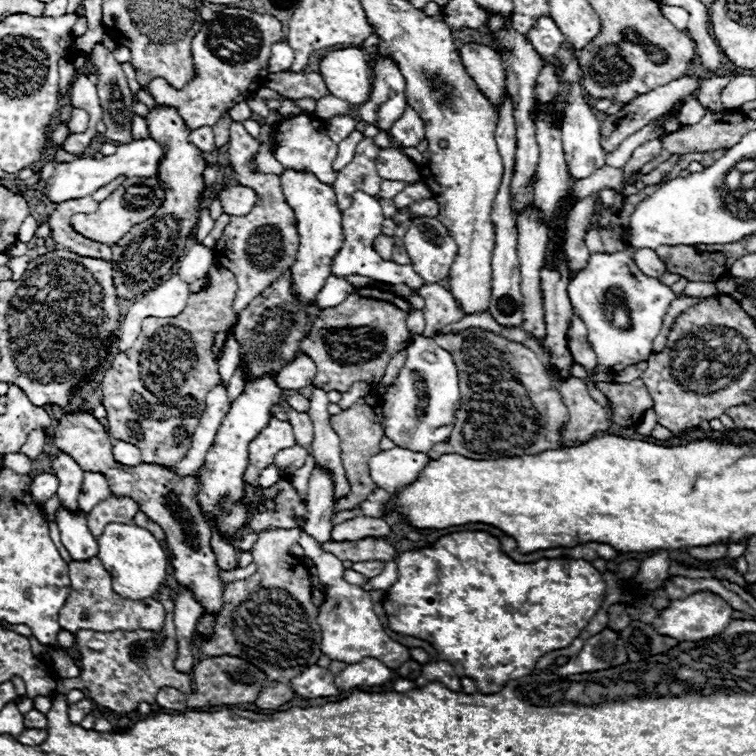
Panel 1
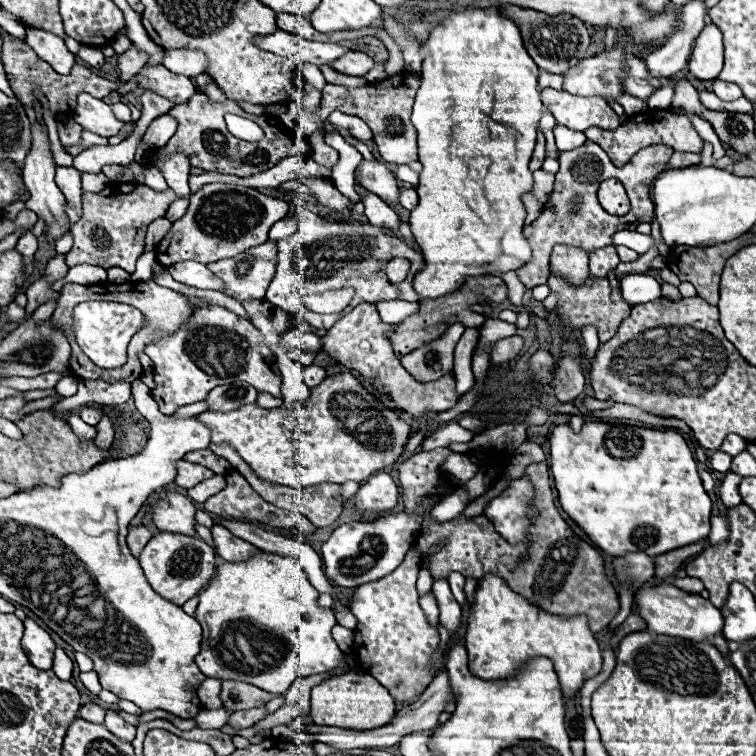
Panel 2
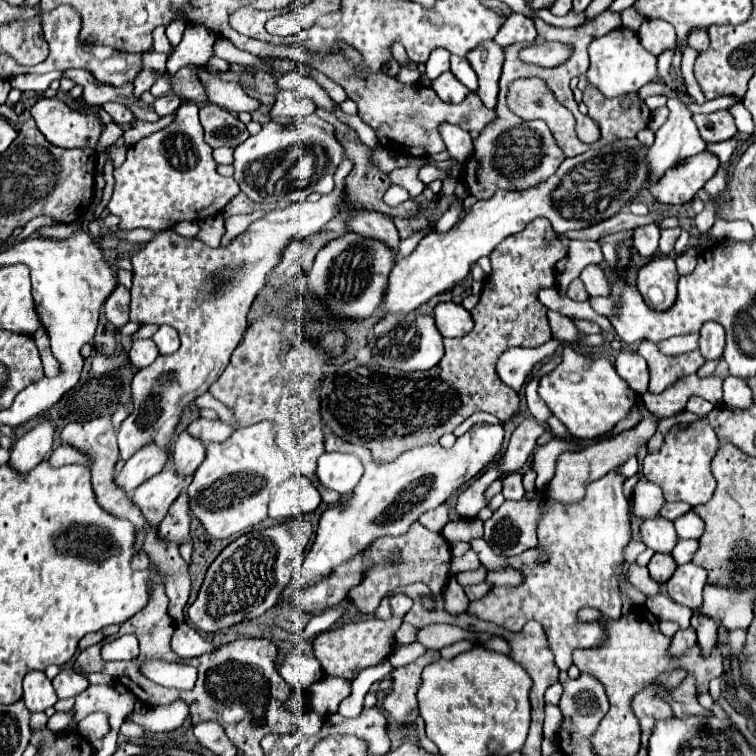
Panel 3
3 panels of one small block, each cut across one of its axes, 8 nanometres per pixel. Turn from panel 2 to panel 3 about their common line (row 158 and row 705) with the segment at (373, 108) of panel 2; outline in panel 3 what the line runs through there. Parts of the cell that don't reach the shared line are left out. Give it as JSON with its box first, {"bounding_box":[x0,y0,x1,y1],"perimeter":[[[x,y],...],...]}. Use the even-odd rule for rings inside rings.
{"bounding_box":[384,650,440,744],"perimeter":[[[426,650],[416,662],[408,664],[408,666],[400,666],[400,668],[394,668],[390,672],[392,676],[392,682],[394,682],[394,690],[386,696],[384,700],[384,710],[394,716],[396,720],[400,720],[404,724],[404,730],[408,732],[410,740],[414,744],[418,744],[418,738],[416,738],[416,726],[414,724],[406,724],[404,718],[418,708],[418,702],[416,702],[416,692],[418,692],[418,686],[420,686],[420,674],[422,670],[440,660],[440,652],[438,650]]]}

